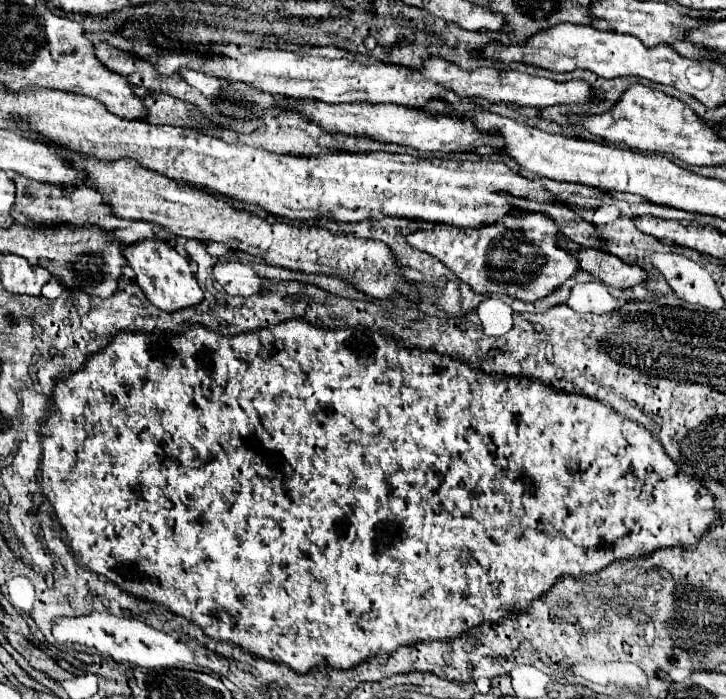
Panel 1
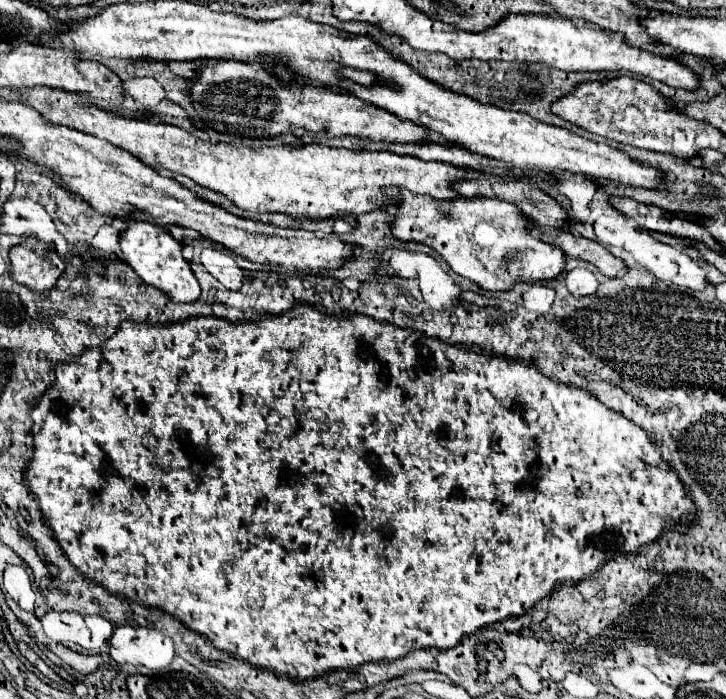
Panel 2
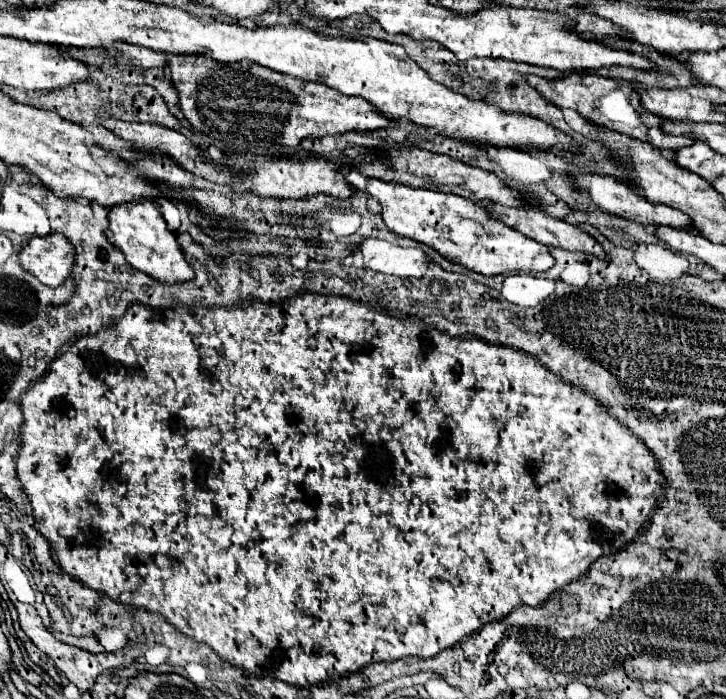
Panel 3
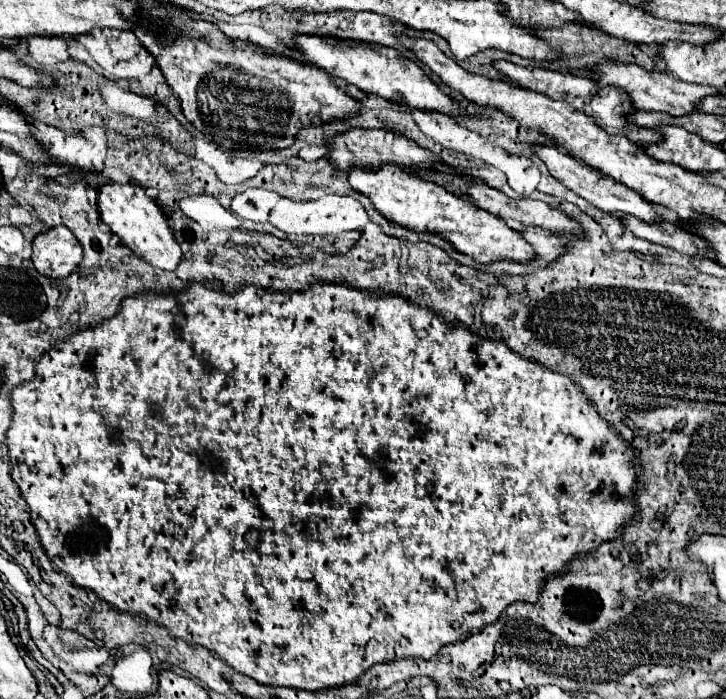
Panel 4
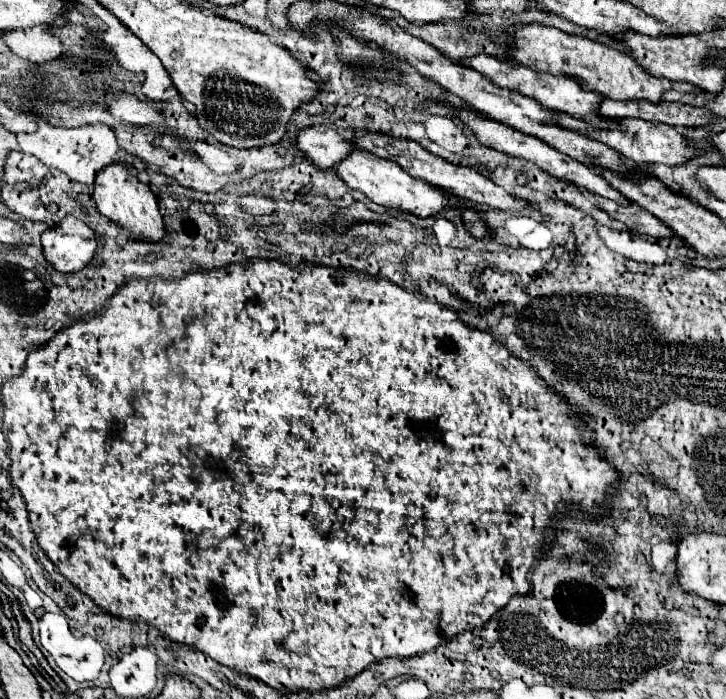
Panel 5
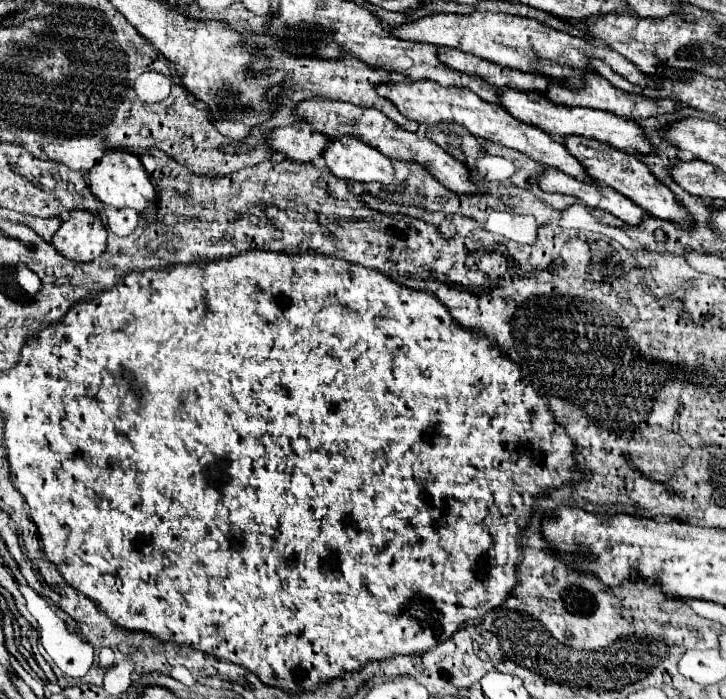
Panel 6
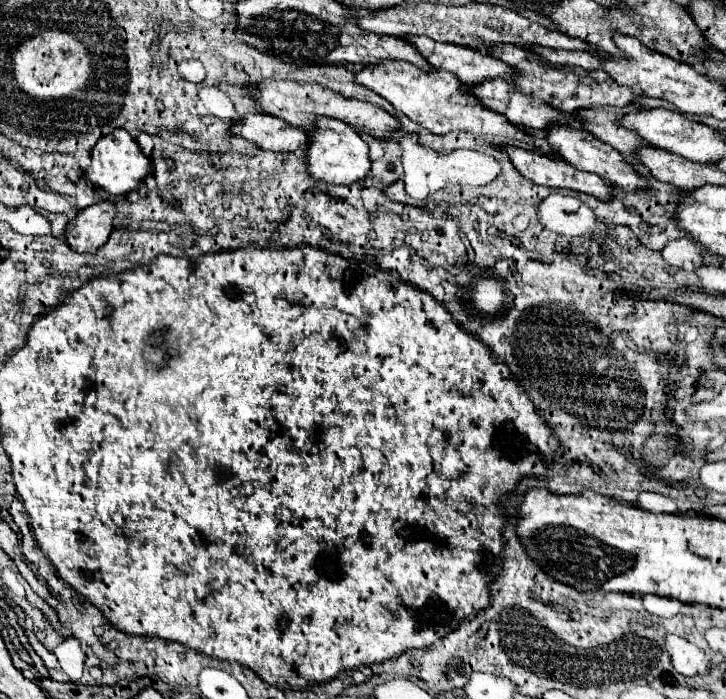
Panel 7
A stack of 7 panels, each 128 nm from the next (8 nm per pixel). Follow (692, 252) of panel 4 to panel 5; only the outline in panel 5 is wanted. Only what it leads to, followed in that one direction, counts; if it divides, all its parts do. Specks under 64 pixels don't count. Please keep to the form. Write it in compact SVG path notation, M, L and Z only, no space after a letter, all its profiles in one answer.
M588 192L588 198L596 206L600 206L604 212L608 212L608 216L612 216L614 220L624 222L628 226L628 230L636 230L636 232L640 232L644 236L654 236L654 238L670 238L670 236L674 236L666 224L662 224L650 212L646 212L644 208L640 208L640 206L636 206L632 202L622 206L622 204L614 202L614 200L608 200L608 198L602 198L598 194L590 194L590 192Z

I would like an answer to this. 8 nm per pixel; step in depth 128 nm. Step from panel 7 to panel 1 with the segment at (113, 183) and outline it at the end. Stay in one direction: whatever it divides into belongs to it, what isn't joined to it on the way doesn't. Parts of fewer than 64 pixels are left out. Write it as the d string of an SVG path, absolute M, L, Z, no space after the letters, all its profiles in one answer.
M148 238L136 244L130 244L124 248L124 258L128 260L128 264L132 266L134 274L136 274L136 282L140 284L140 288L144 290L146 298L158 306L160 310L166 312L176 312L180 308L188 308L188 306L196 306L204 300L204 292L200 290L188 258L180 256L166 240L160 238Z

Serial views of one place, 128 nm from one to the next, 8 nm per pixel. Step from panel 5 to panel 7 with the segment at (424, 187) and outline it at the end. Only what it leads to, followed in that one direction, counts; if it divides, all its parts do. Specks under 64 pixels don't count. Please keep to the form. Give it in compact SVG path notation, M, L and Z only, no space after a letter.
M318 116L318 122L312 130L308 130L308 146L306 146L306 172L328 184L352 184L362 180L370 170L368 144L354 132L346 122Z

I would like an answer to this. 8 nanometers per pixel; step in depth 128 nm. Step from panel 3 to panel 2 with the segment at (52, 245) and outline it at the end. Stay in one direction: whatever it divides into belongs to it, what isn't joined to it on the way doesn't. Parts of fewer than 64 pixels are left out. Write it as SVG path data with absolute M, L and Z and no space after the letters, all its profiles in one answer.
M36 238L10 248L10 262L12 278L36 292L52 290L64 274L64 260L56 254L54 246Z

